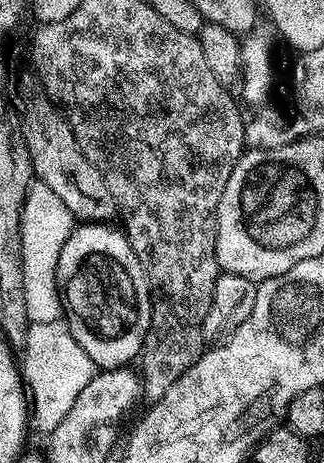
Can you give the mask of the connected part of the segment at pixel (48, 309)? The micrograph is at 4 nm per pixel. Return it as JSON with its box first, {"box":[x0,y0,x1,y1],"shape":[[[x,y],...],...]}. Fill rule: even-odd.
{"box":[21,180,75,323],"shape":[[[33,180],[25,193],[21,210],[21,256],[24,296],[27,316],[33,323],[53,323],[60,321],[64,311],[60,287],[57,284],[59,252],[75,229],[75,219],[71,208],[47,188],[47,184]]]}

